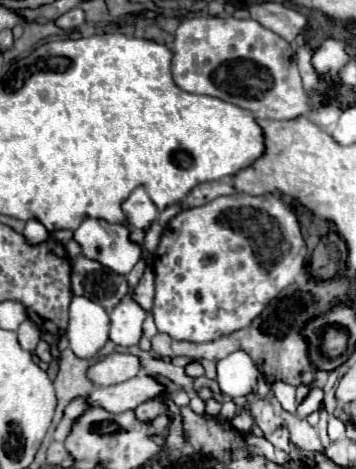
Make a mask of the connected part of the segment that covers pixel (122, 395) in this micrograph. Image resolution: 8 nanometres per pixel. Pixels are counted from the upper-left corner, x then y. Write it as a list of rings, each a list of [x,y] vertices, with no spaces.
[[[137,375],[125,383],[109,385],[109,387],[95,387],[87,401],[93,407],[103,407],[109,413],[123,413],[127,409],[135,409],[145,401],[157,399],[165,401],[165,385],[159,383],[153,375]]]

